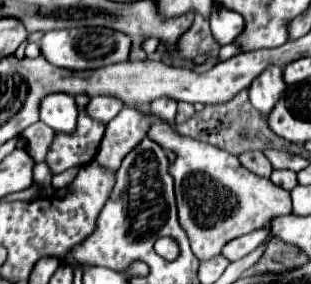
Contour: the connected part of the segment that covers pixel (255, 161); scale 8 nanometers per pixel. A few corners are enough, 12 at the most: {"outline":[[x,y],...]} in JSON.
{"outline":[[262,152],[240,154],[240,164],[250,172],[270,178],[272,164]]}

